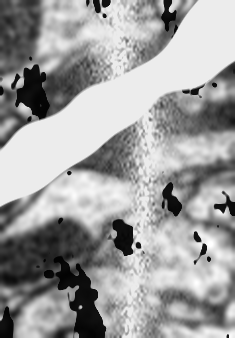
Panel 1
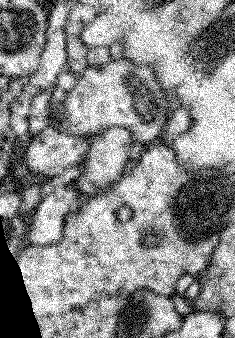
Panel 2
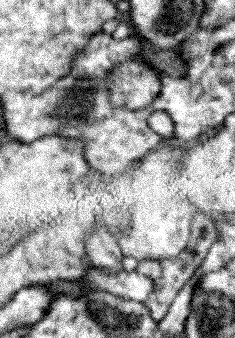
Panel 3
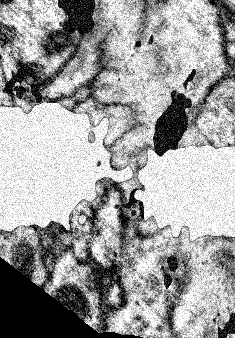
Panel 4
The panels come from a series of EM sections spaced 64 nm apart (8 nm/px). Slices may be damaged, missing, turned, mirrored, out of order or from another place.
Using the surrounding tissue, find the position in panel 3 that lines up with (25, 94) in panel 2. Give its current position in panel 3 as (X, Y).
(233, 257)

